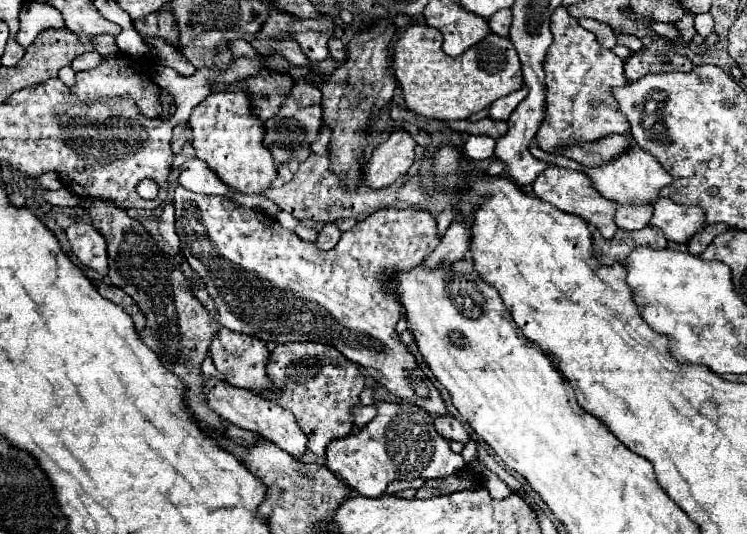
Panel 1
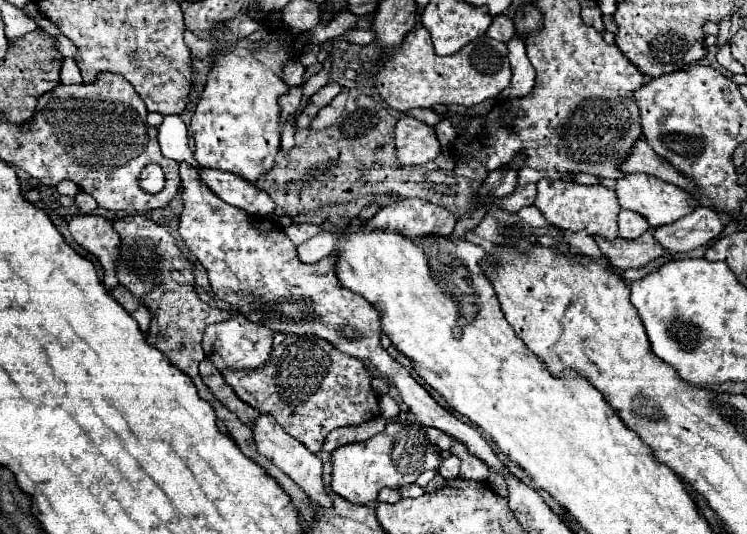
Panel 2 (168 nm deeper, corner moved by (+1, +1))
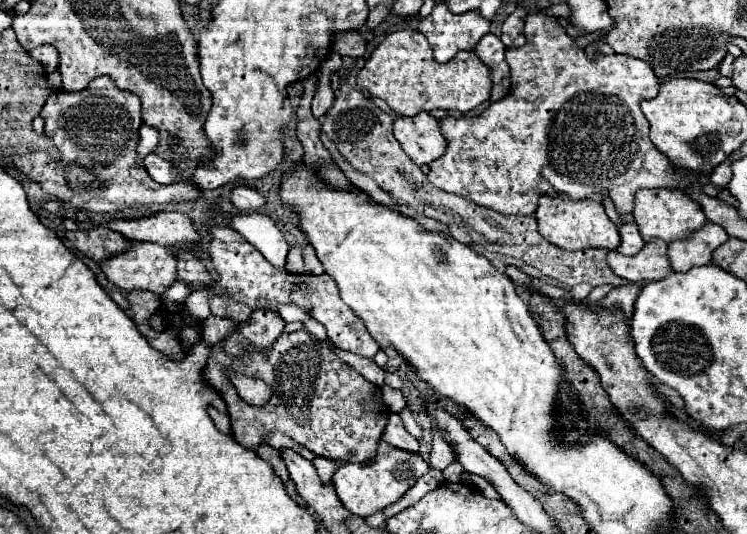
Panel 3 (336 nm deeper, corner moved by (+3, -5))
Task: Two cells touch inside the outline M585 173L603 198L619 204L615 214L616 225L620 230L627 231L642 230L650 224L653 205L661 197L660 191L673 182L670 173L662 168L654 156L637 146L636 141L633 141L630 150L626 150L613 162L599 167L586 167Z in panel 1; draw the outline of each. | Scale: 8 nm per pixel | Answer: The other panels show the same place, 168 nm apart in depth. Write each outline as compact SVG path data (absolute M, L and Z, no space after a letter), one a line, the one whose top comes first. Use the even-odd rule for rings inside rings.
M633 141L630 150L626 150L613 162L599 167L586 167L585 173L594 182L595 189L603 198L613 200L619 205L655 205L661 197L660 191L671 186L673 182L670 173L662 168L654 156L637 146L636 141Z
M618 205L615 214L616 225L620 230L638 231L650 224L653 205Z

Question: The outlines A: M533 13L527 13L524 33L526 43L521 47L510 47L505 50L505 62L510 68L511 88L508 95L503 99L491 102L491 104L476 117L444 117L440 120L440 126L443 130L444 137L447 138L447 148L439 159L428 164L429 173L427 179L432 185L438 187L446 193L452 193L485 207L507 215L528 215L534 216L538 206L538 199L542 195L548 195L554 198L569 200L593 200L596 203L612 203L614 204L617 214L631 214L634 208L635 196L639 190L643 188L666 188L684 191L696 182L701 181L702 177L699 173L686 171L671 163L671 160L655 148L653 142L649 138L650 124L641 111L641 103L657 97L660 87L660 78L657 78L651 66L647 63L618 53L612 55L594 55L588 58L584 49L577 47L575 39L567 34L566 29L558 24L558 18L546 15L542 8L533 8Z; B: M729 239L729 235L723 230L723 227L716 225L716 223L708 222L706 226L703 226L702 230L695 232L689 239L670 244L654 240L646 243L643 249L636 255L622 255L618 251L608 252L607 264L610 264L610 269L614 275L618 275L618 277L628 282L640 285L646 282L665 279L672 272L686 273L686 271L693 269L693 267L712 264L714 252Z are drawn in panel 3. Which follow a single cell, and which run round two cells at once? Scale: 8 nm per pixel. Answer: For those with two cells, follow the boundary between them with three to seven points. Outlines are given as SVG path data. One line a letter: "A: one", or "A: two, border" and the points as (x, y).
A: one
B: two, border (668, 244), (667, 256), (672, 271)

